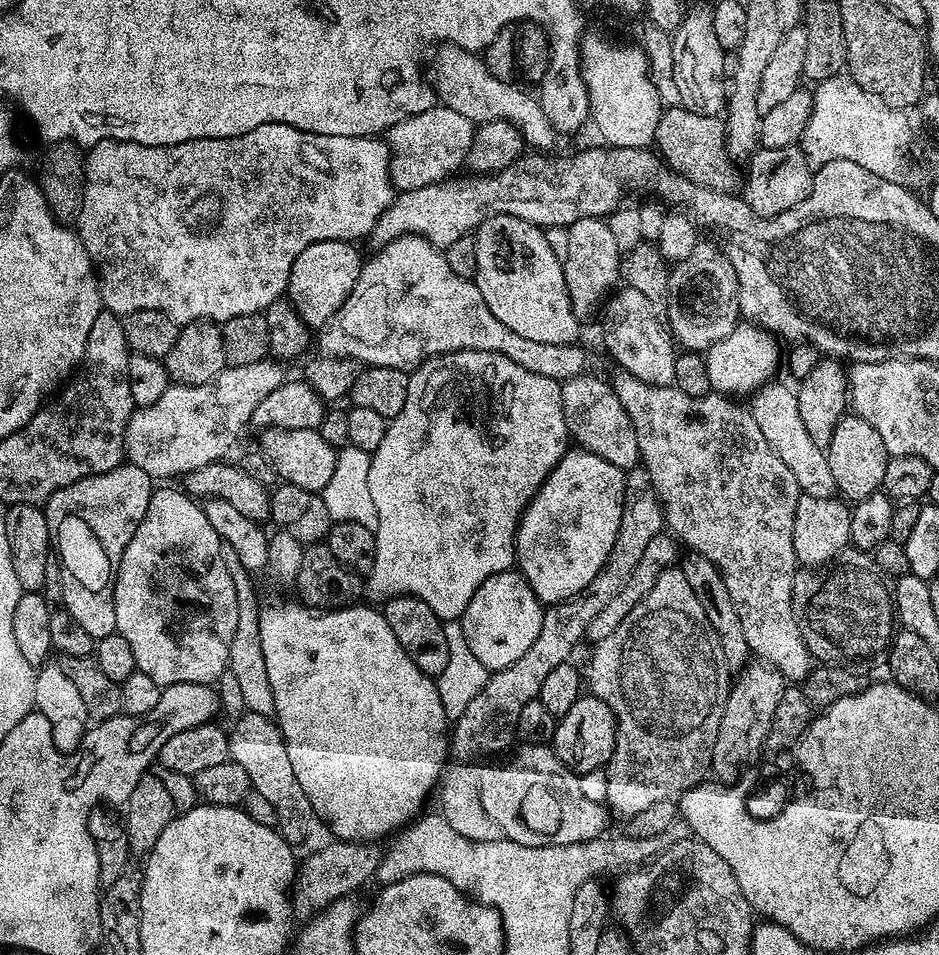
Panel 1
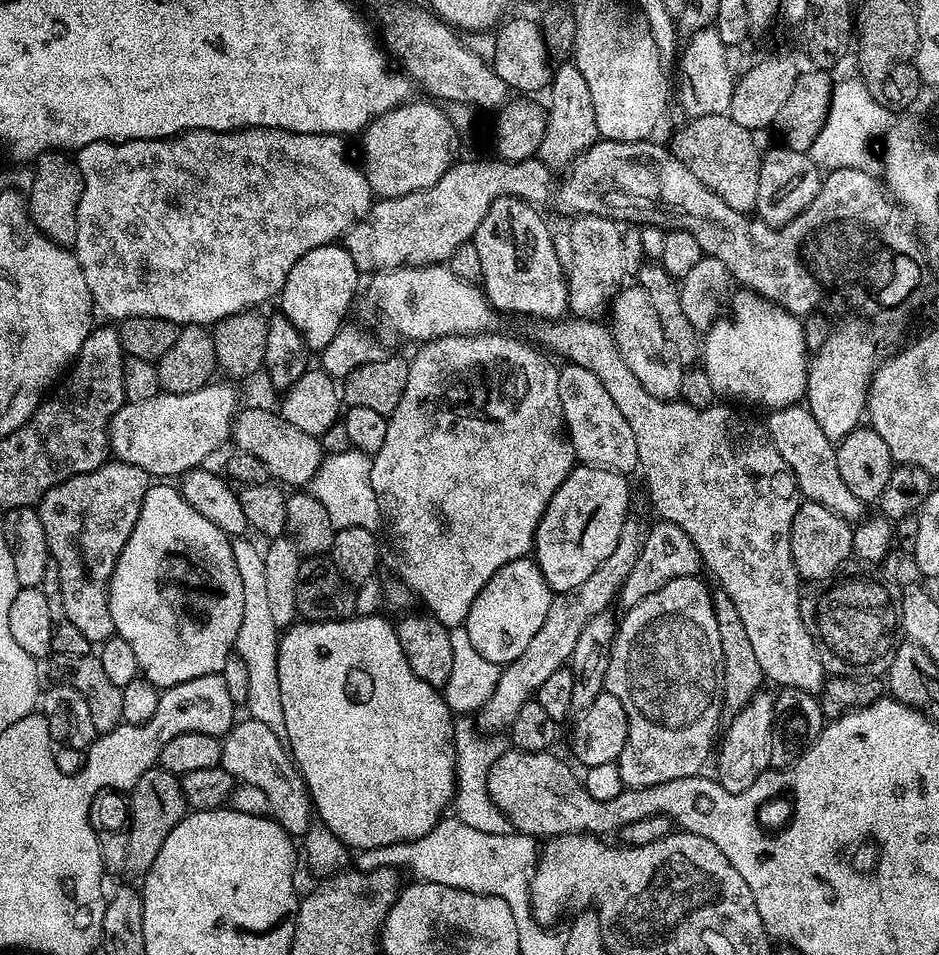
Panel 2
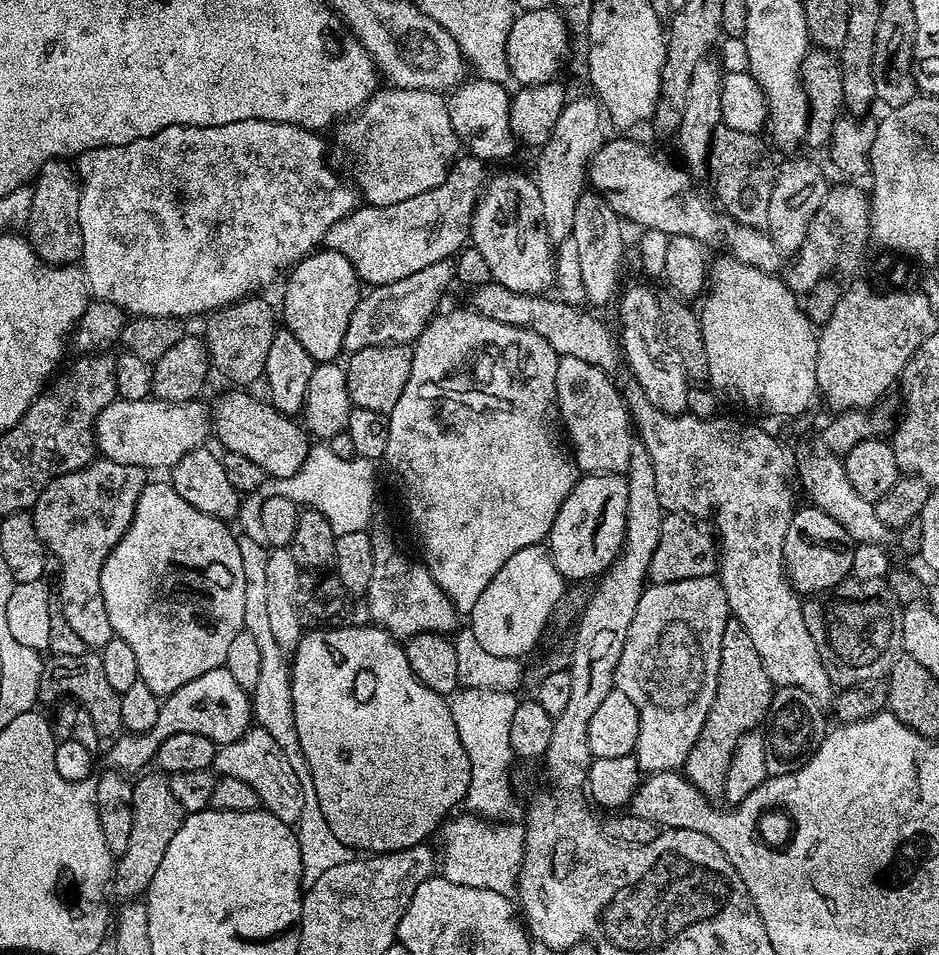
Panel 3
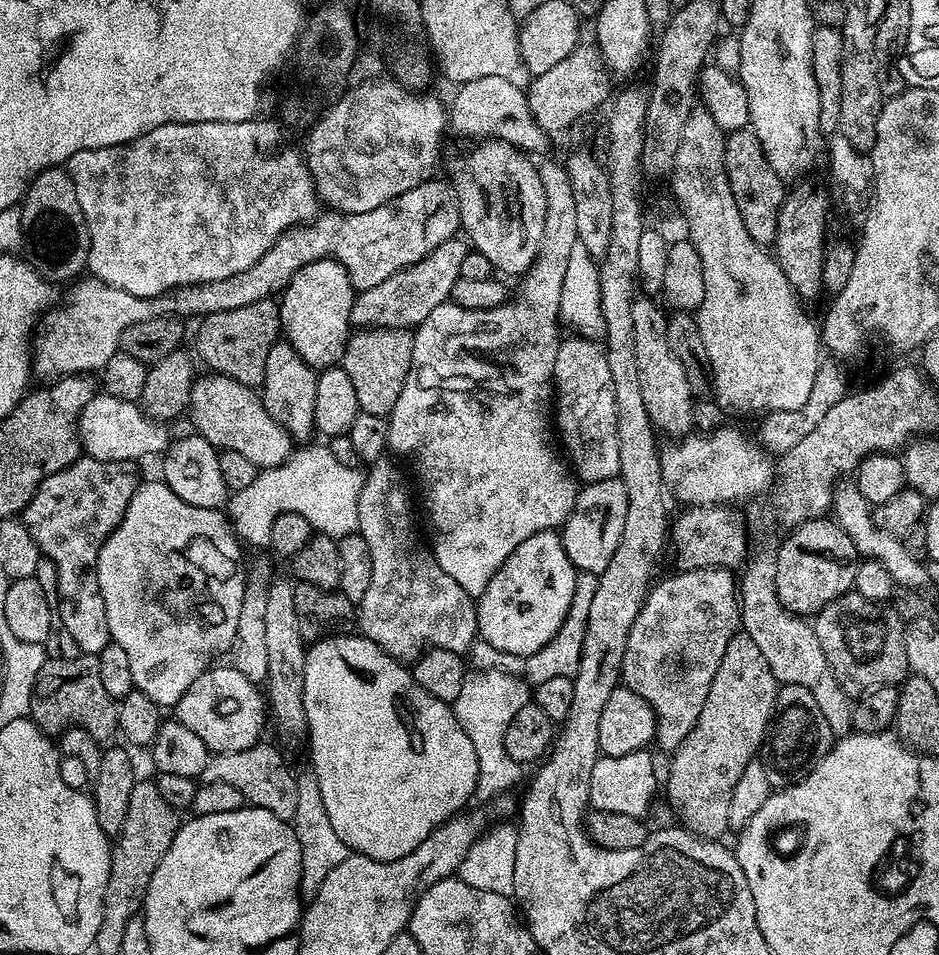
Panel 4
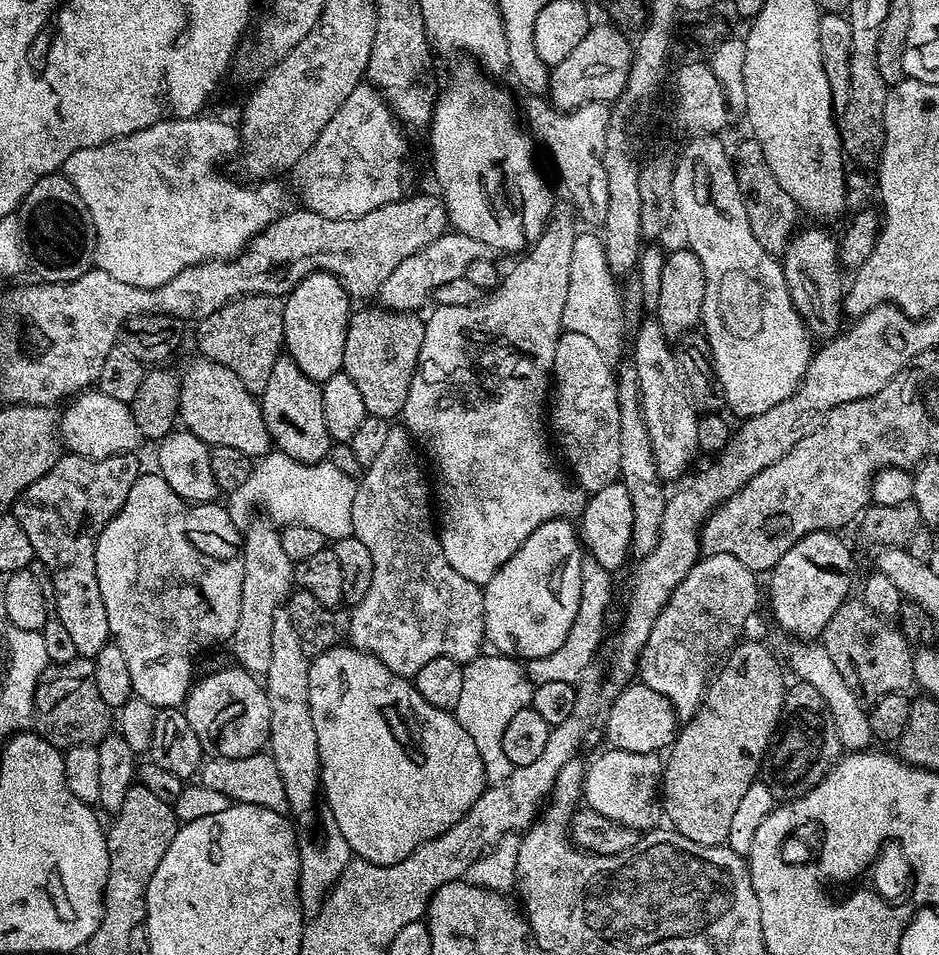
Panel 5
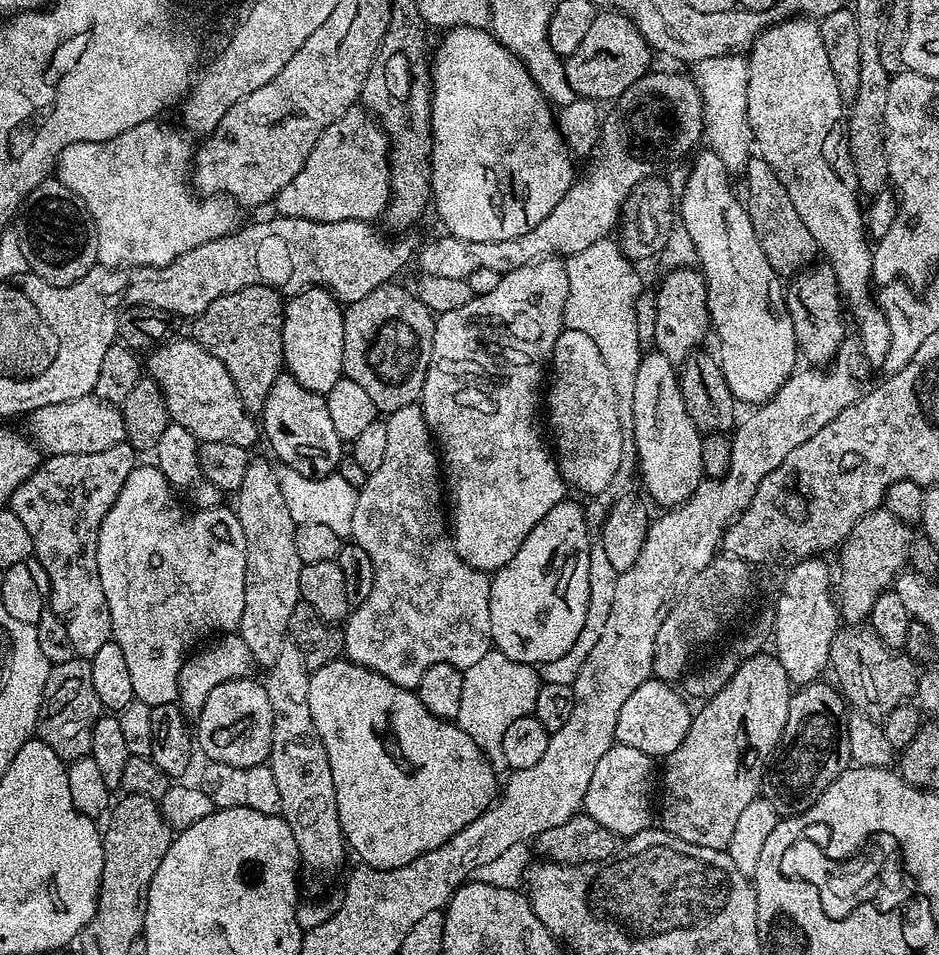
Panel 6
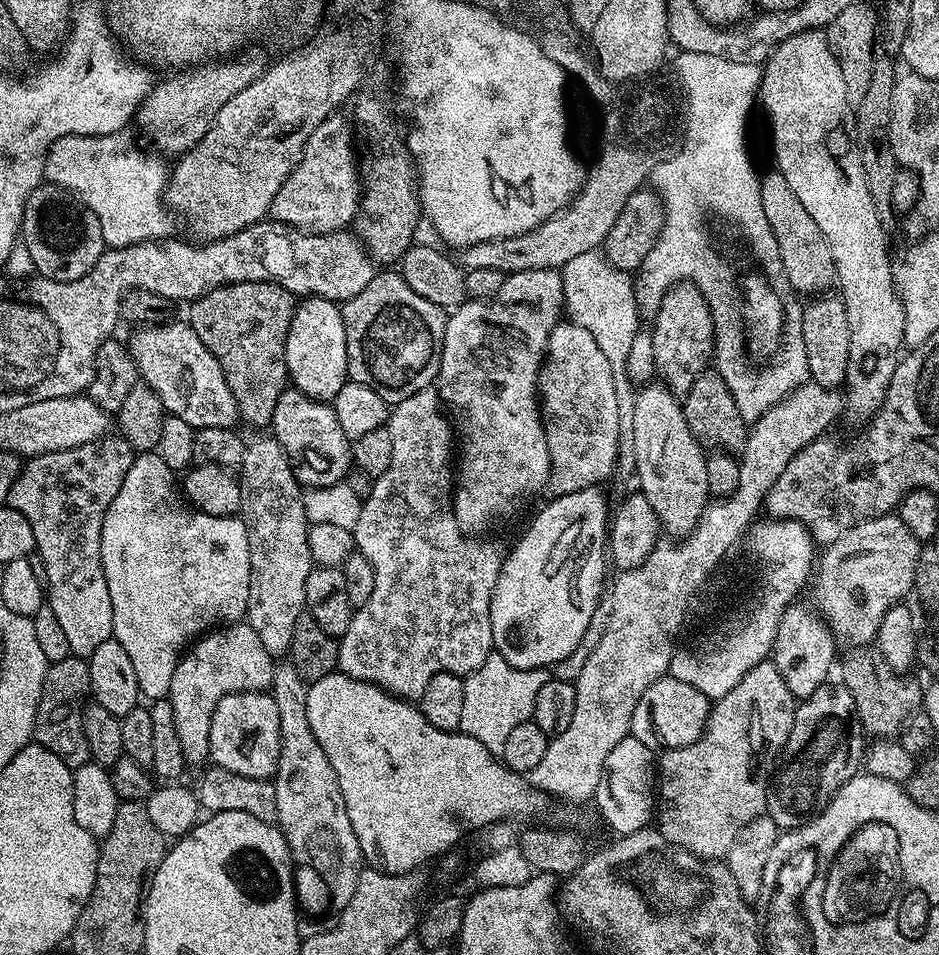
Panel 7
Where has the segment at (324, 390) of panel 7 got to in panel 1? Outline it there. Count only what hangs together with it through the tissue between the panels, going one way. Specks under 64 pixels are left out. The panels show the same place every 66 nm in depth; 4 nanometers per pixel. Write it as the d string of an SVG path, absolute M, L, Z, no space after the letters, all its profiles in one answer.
M327 240L314 242L294 258L294 266L290 266L290 278L286 299L292 303L294 310L308 324L309 329L323 328L330 318L346 302L350 290L354 290L354 282L358 282L358 274L362 267L362 255L355 243L347 240Z

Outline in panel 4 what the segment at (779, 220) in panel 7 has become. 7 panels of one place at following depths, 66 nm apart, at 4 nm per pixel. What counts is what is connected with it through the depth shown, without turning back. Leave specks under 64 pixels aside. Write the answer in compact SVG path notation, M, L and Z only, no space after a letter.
M748 128L727 133L724 141L724 169L750 238L754 238L754 242L761 246L775 245L776 215L780 213L786 195L786 184L778 174L774 174L770 162L766 162L766 154L758 138Z

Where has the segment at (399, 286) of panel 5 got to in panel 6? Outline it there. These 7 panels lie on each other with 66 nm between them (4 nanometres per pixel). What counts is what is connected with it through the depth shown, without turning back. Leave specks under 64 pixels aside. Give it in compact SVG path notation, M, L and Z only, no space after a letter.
M608 140L608 144L598 143L594 155L591 157L592 165L589 166L588 173L581 180L579 177L573 183L571 190L562 198L562 202L558 202L558 206L554 206L554 210L550 210L550 214L546 214L546 218L542 218L542 222L538 222L538 226L534 226L534 230L530 230L518 238L502 238L486 242L459 240L456 236L441 234L437 240L430 241L421 252L419 249L418 260L420 256L421 268L419 271L424 274L439 274L442 278L467 280L470 274L474 274L474 270L498 270L503 274L510 270L519 270L521 266L530 266L541 260L543 256L555 254L561 258L567 258L578 254L580 250L585 250L586 246L591 246L599 239L613 235L630 190L634 190L634 186L638 186L638 182L642 182L657 171L657 166L653 164L652 160L656 160L656 156L652 156L652 152L644 152L644 148L616 148L616 144L612 144L612 140Z

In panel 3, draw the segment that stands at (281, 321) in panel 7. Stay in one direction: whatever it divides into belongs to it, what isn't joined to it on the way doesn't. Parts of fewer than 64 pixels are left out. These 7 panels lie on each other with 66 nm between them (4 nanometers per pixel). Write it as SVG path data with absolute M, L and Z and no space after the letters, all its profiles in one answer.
M253 294L245 299L229 304L227 308L217 308L215 312L207 317L208 336L208 359L211 367L216 368L228 380L233 380L236 386L252 386L255 380L259 381L264 374L266 366L266 353L270 351L270 341L274 339L278 327L278 312L271 308L264 300L259 300L259 295Z

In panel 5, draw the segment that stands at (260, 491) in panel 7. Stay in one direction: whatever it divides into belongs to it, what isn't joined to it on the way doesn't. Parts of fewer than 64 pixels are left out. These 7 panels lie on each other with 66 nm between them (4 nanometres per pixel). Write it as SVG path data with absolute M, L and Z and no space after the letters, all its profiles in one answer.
M271 523L248 524L242 536L244 573L242 574L242 607L238 610L238 626L230 641L235 663L257 678L267 676L270 670L271 637L274 614L294 591L294 561L282 550L282 538Z

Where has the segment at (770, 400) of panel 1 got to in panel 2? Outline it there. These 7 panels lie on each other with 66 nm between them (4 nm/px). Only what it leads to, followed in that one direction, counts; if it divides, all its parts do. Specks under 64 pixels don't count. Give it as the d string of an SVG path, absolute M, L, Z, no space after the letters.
M792 404L788 408L777 408L767 413L766 431L774 442L778 454L782 454L782 462L790 466L796 479L799 495L805 501L826 506L826 510L834 510L844 520L856 522L865 515L865 501L854 498L853 492L842 482L842 474L838 474L838 458L836 444L822 434L822 428L807 407Z

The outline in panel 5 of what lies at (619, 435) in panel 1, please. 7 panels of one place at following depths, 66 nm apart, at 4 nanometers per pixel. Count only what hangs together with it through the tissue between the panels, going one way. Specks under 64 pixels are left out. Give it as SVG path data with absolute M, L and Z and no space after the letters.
M561 331L552 363L554 395L550 400L550 432L558 452L560 447L559 455L568 459L570 472L572 467L575 483L588 494L617 483L620 478L618 394L611 366L610 360L585 335Z

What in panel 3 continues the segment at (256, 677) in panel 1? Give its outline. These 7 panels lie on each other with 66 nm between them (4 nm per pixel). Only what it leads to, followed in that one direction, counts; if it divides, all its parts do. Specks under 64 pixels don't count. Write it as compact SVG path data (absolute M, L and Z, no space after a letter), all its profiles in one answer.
M241 533L236 540L246 577L244 629L254 638L262 659L261 675L258 677L255 690L250 694L253 721L266 730L270 734L270 738L273 738L274 742L277 742L278 746L281 747L282 754L285 754L288 759L290 767L297 775L298 782L301 783L301 787L313 788L313 774L310 771L309 762L306 760L306 754L302 749L302 742L298 739L297 723L294 722L290 666L285 651L278 646L274 634L271 633L271 625L268 621L266 562L268 561L269 551L265 545L260 544L244 533Z

